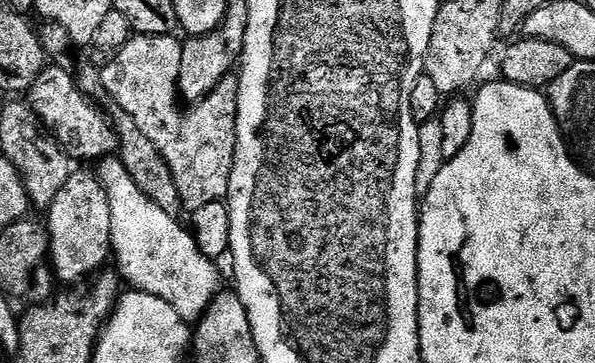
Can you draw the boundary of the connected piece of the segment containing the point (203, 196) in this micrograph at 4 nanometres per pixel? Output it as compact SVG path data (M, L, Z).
M175 35L132 36L125 47L112 56L115 58L102 66L101 72L112 102L133 115L137 127L149 135L149 143L161 151L173 175L177 195L181 195L183 209L194 211L205 207L205 203L224 200L229 191L237 147L239 78L232 75L221 79L204 101L184 107L179 96L183 41L177 38Z

